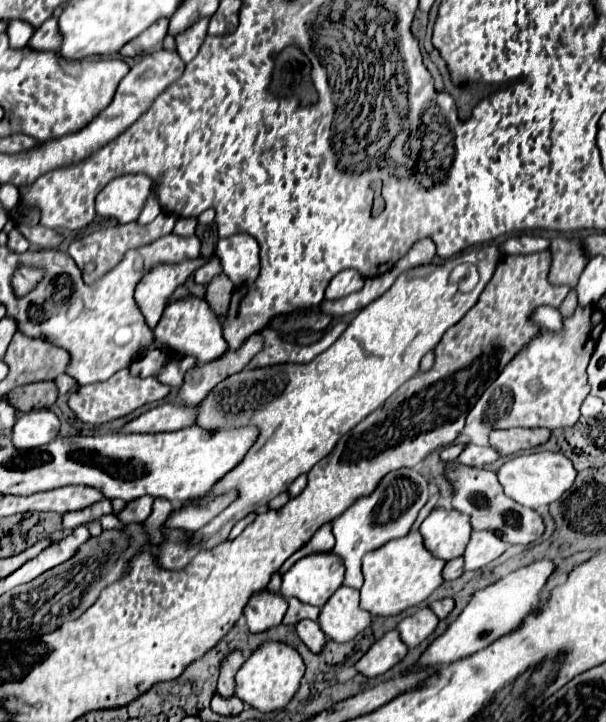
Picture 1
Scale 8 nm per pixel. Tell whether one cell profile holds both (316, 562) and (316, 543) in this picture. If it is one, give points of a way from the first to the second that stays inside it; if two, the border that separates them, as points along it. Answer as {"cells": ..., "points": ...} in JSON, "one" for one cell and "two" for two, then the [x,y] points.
{"cells":"two","points":[[282,574],[285,574],[299,559],[302,559],[303,557],[310,555],[311,553],[333,550]]}

